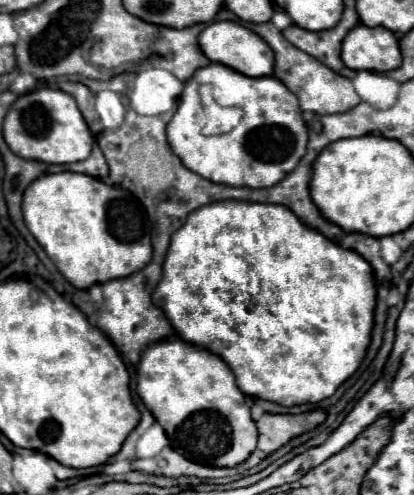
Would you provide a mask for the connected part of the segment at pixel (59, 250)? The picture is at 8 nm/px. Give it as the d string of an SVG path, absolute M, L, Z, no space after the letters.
M46 173L40 179L32 181L24 191L22 211L30 233L44 247L60 273L78 289L88 289L96 283L128 277L150 263L150 221L142 209L142 203L122 187L106 185L104 181L84 173Z

